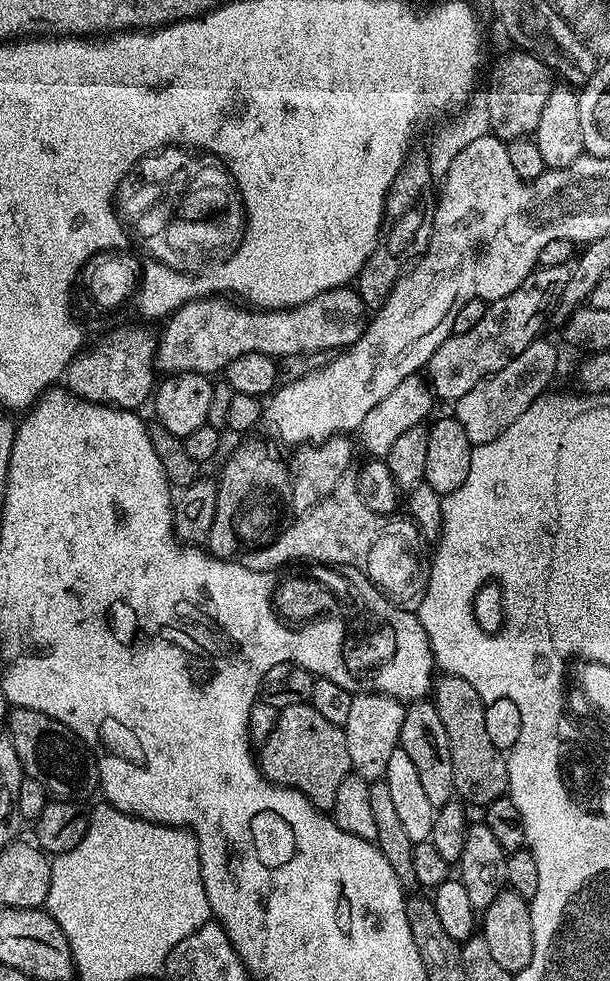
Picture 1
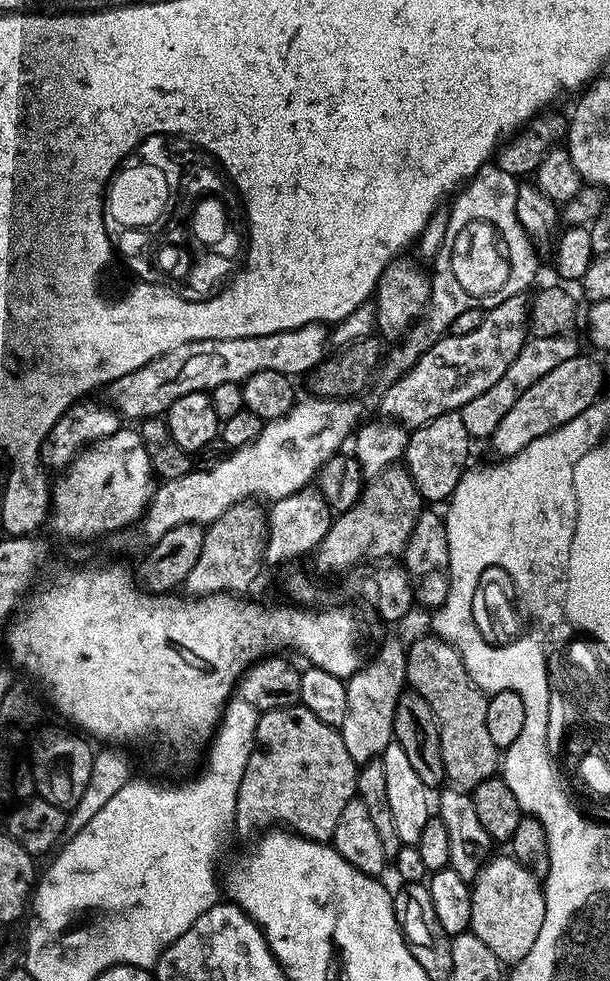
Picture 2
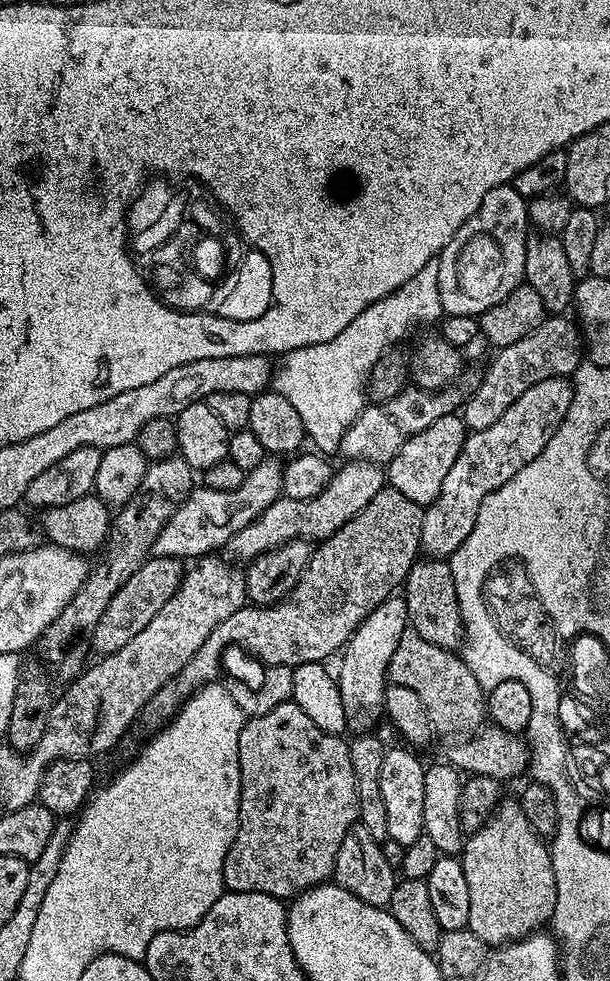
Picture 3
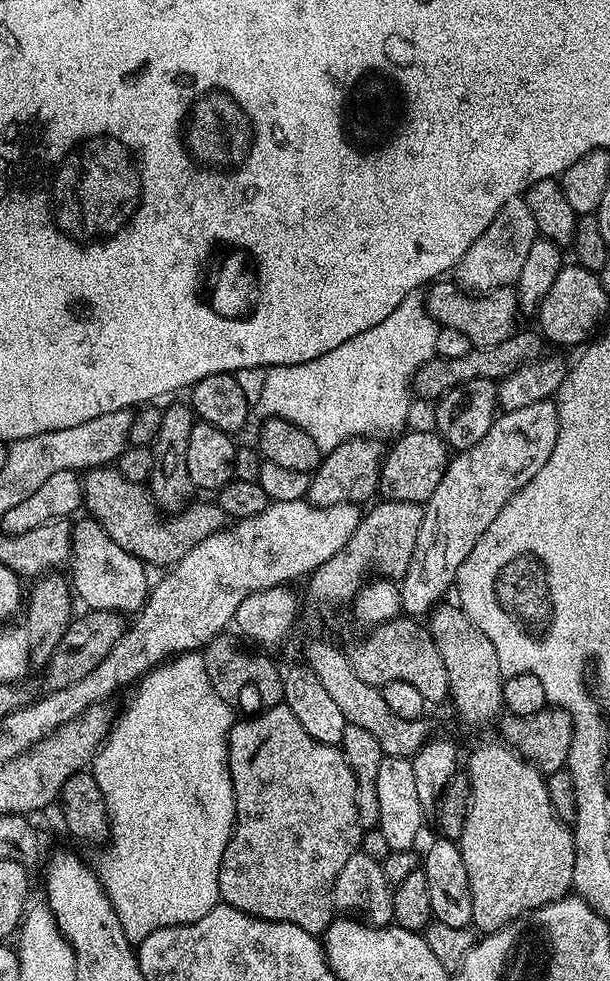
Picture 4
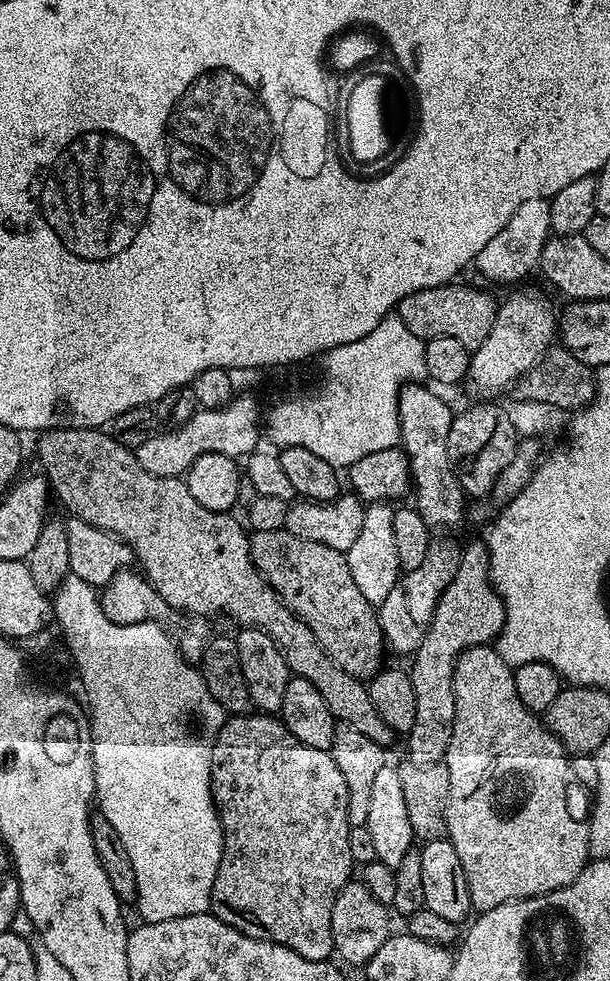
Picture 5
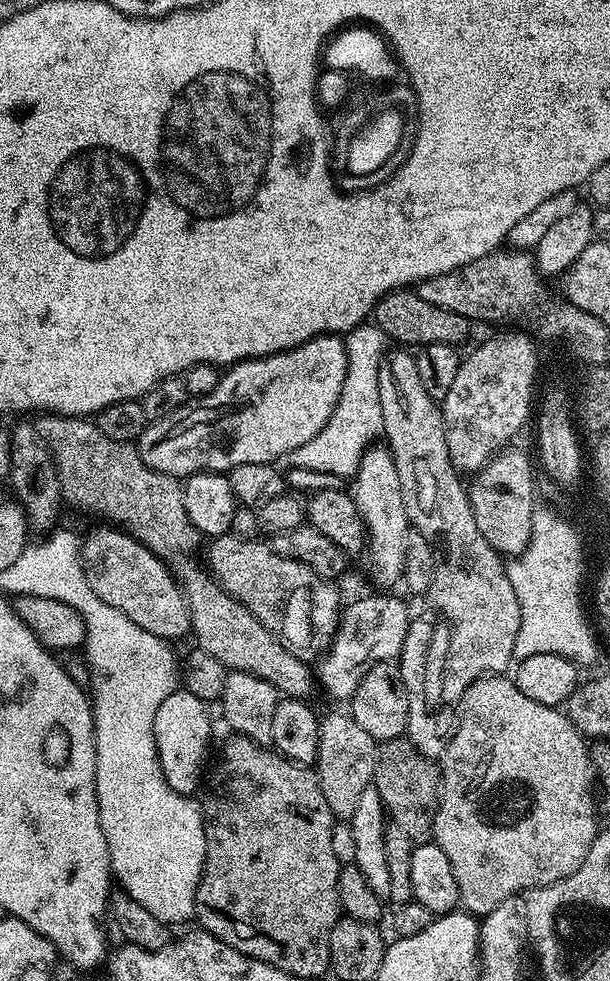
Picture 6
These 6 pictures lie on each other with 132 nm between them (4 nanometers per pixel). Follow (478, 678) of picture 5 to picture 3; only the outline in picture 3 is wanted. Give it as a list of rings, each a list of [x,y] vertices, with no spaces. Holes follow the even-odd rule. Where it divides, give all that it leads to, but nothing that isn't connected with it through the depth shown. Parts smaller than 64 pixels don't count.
[[[417,559],[410,574],[404,579],[402,595],[406,602],[411,631],[426,638],[426,642],[434,642],[434,646],[449,650],[459,649],[465,643],[462,610],[458,606],[458,590],[454,590],[452,565],[447,559]],[[501,799],[490,819],[465,839],[464,851],[459,861],[466,870],[466,883],[470,890],[470,918],[467,929],[478,934],[484,944],[503,946],[514,940],[523,940],[551,921],[556,901],[552,854],[549,845],[534,830],[534,826],[530,826],[519,799]]]

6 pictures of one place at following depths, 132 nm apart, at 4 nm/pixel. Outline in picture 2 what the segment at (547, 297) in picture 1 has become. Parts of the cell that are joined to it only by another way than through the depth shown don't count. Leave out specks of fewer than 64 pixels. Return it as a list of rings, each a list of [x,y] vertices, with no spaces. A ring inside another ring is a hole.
[[[527,295],[511,296],[506,302],[485,311],[478,330],[470,330],[470,334],[461,336],[445,334],[434,341],[412,368],[387,385],[388,389],[380,396],[380,408],[385,412],[381,413],[389,421],[411,430],[447,412],[459,412],[470,398],[478,398],[478,394],[490,390],[490,386],[506,374],[510,362],[518,358],[524,341],[529,339],[529,307]]]

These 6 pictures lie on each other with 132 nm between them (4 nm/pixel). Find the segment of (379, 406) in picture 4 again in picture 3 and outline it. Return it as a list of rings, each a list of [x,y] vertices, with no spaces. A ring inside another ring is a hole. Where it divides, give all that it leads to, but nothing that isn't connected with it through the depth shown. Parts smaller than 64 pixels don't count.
[[[431,260],[414,274],[414,278],[410,278],[410,282],[398,286],[398,290],[362,310],[362,314],[358,314],[342,334],[330,338],[330,342],[318,342],[287,353],[275,369],[271,391],[282,394],[282,398],[298,410],[305,437],[315,451],[339,453],[344,431],[366,407],[368,376],[372,367],[419,324],[435,325],[444,315],[442,294],[438,294],[438,266],[436,260]]]

